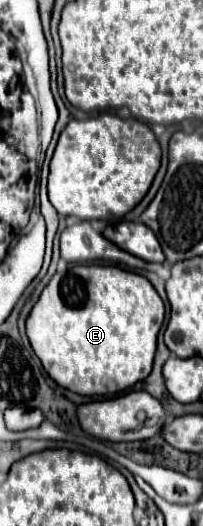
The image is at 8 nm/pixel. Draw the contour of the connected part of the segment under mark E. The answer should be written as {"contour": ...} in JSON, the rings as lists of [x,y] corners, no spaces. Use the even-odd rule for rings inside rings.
{"contour":[[[74,265],[64,275],[56,273],[50,279],[50,283],[46,285],[46,289],[42,291],[38,303],[32,307],[32,311],[30,311],[28,319],[26,319],[26,335],[30,339],[30,345],[32,345],[34,353],[42,361],[44,369],[48,371],[48,375],[60,387],[70,389],[70,391],[74,391],[78,395],[86,395],[86,397],[92,397],[92,395],[116,395],[116,393],[122,393],[128,387],[144,381],[150,375],[152,361],[154,361],[154,353],[156,353],[156,341],[158,341],[158,333],[160,333],[162,321],[164,321],[164,303],[162,303],[160,295],[156,293],[156,289],[152,287],[152,283],[146,277],[136,275],[136,273],[130,273],[130,271],[124,271],[120,267],[112,267],[112,265]]]}

